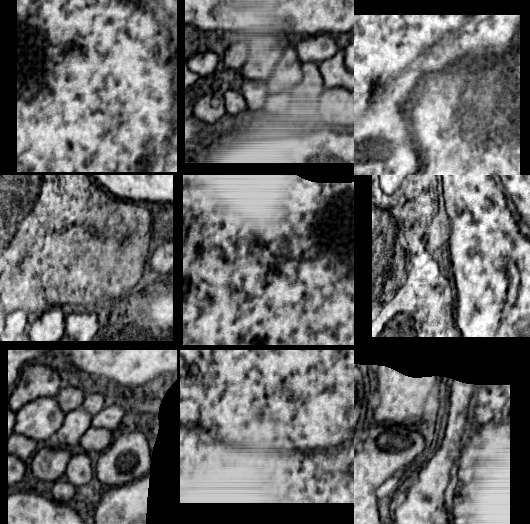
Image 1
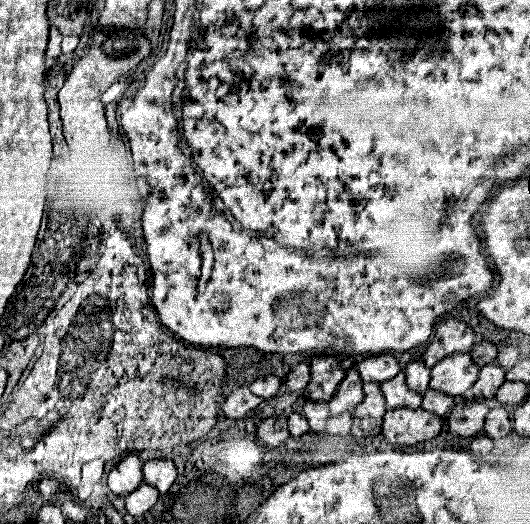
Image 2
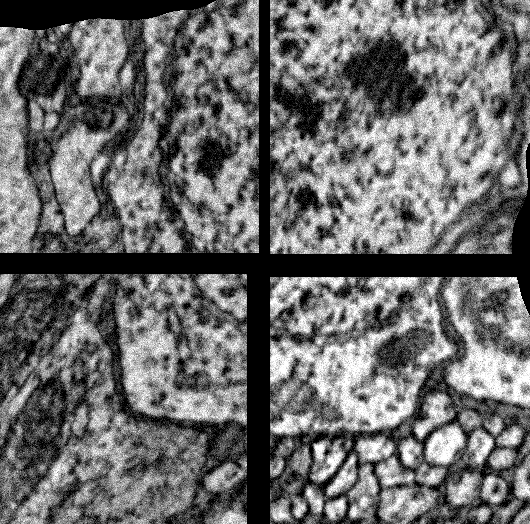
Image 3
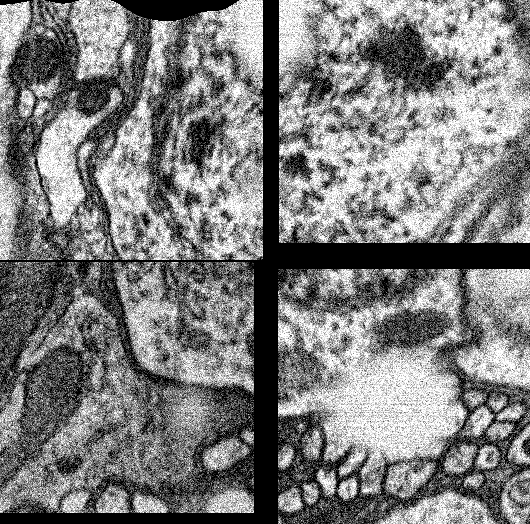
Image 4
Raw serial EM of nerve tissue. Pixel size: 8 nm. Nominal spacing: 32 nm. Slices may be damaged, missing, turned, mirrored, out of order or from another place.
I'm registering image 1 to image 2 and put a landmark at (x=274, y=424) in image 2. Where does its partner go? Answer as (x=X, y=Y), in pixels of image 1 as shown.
(x=211, y=101)

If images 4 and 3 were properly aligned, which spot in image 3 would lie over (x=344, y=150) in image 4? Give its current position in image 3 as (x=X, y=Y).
(x=346, y=184)

